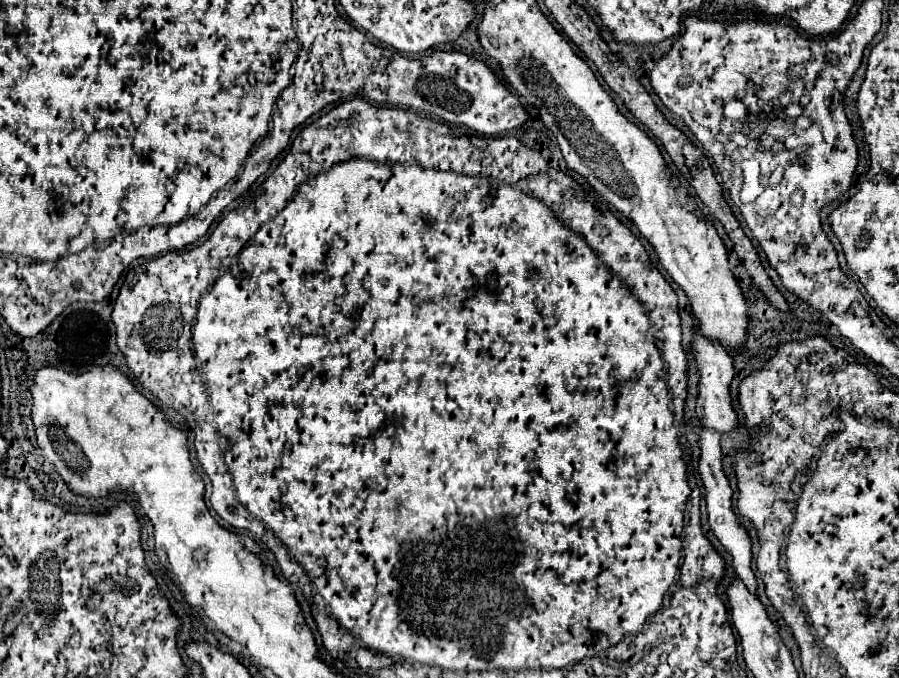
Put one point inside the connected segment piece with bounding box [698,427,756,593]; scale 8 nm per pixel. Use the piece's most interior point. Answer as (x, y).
(723, 522)

